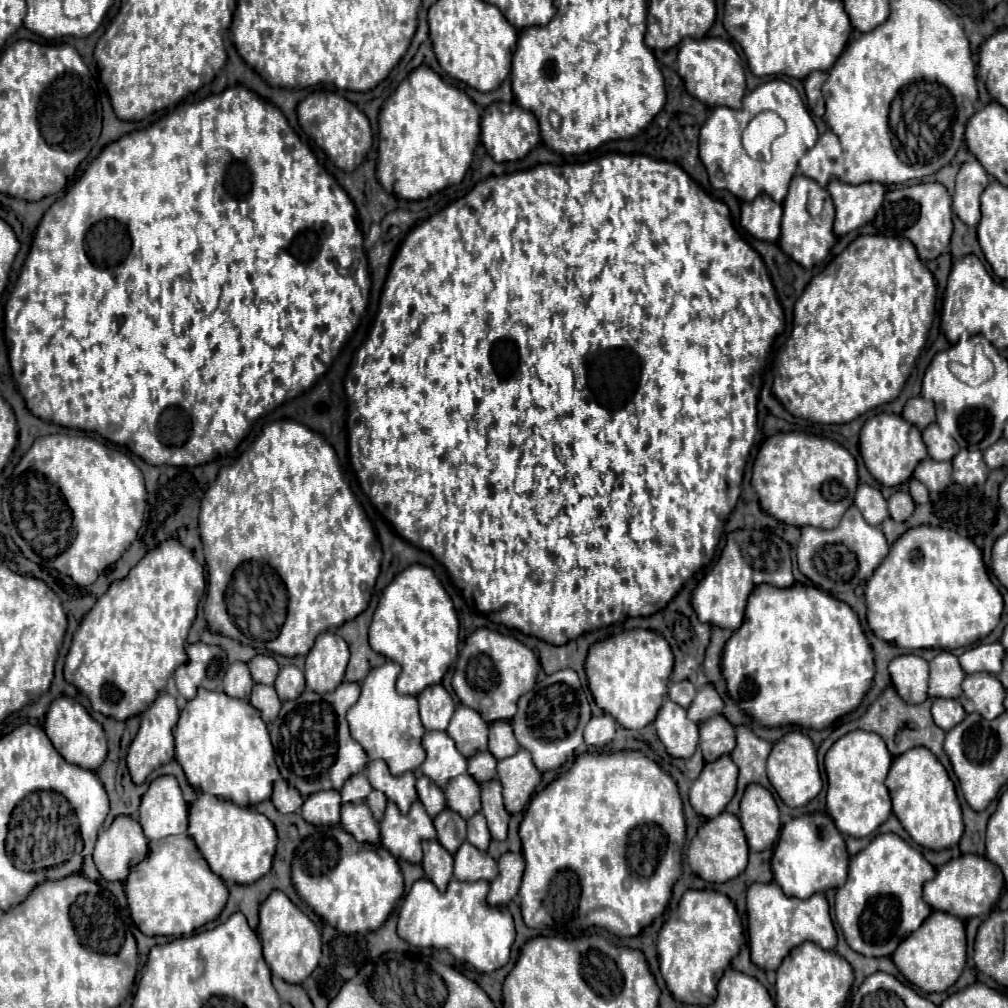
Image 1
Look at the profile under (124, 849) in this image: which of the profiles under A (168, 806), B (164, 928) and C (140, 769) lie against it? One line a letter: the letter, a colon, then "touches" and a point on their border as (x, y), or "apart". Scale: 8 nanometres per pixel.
A: touches (141, 828)
B: touches (139, 862)
C: apart

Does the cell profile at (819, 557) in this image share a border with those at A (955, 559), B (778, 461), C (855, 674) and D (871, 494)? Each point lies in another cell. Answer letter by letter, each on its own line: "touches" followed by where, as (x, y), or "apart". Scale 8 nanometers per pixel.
A: touches (878, 565)
B: touches (832, 527)
C: touches (823, 590)
D: touches (863, 517)

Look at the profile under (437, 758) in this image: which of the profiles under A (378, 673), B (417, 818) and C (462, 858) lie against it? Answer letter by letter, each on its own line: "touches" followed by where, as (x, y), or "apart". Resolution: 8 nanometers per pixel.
A: touches (424, 751)
B: apart
C: apart

